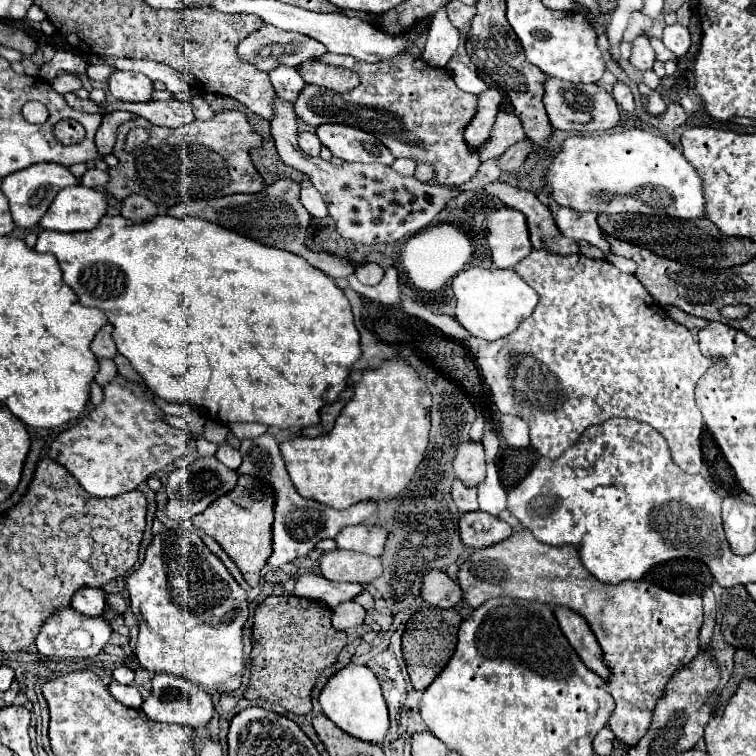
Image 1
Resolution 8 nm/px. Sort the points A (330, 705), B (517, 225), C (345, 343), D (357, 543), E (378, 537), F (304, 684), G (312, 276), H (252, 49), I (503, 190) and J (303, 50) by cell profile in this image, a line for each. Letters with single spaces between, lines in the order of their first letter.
A
B
C G
D E
F
H J
I

